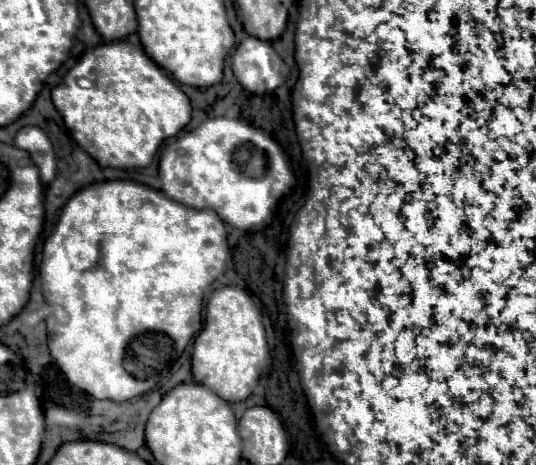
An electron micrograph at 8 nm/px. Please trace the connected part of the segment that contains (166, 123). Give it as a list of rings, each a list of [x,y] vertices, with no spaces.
[[[126,40],[104,42],[86,50],[80,62],[52,90],[52,102],[62,114],[70,136],[96,160],[100,168],[146,168],[164,140],[174,138],[190,122],[192,116],[190,98],[152,58],[144,54],[144,50],[132,46]]]

